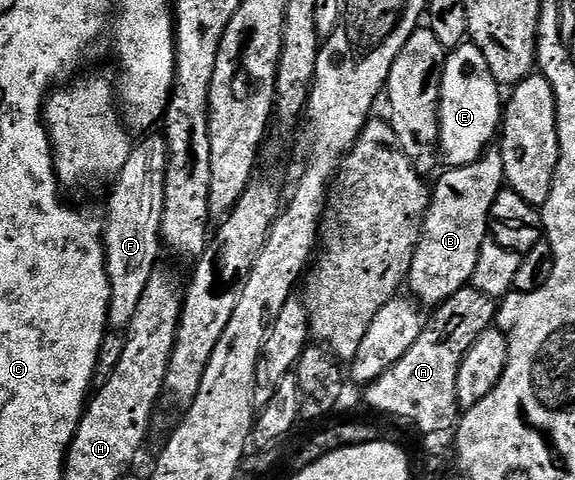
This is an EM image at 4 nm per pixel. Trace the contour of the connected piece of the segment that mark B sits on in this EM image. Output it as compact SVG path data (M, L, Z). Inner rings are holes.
M496 147L489 148L474 163L443 171L435 178L436 186L431 186L420 242L406 278L407 288L412 288L411 296L424 307L440 305L471 282L483 240L490 236L490 207L506 185L502 155Z

